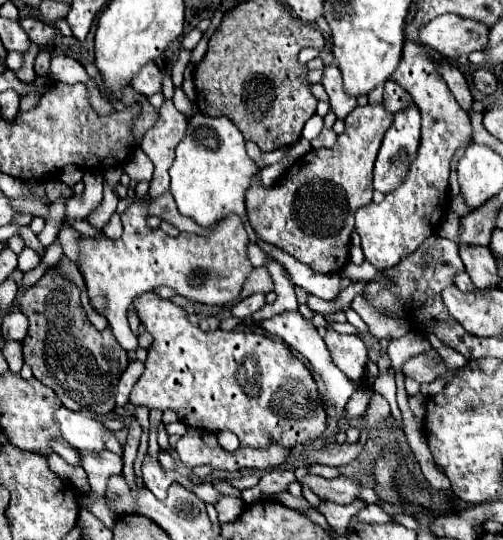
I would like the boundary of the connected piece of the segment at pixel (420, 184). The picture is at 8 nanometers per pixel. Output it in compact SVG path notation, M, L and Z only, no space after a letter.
M414 41L404 43L402 59L398 69L392 73L392 79L412 95L420 109L422 141L418 157L400 189L388 193L380 205L370 203L356 211L356 231L362 239L362 251L378 271L394 267L402 257L408 257L412 251L416 251L420 243L438 229L438 223L448 211L448 175L452 155L458 147L472 139L468 113L456 103L422 45Z

